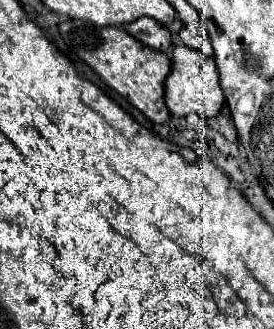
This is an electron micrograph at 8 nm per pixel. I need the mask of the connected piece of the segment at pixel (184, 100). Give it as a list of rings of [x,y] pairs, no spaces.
[[[182,44],[172,46],[168,54],[172,58],[172,72],[166,78],[166,106],[170,108],[170,112],[174,116],[188,116],[192,112],[202,118],[218,116],[226,104],[226,98],[220,88],[220,74],[216,62],[212,58],[206,58],[204,54],[198,54],[198,50],[190,50]]]

